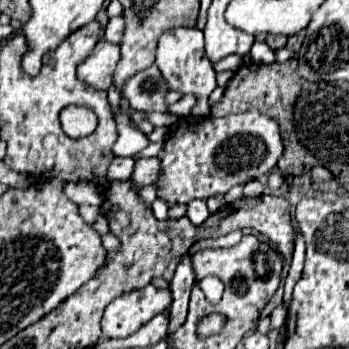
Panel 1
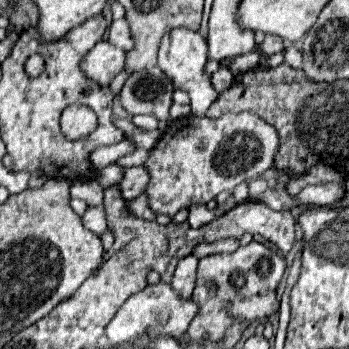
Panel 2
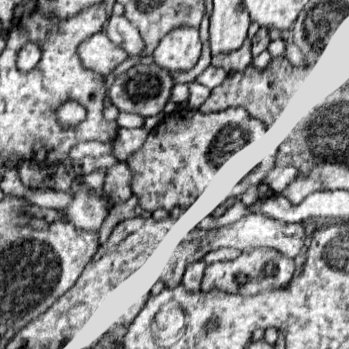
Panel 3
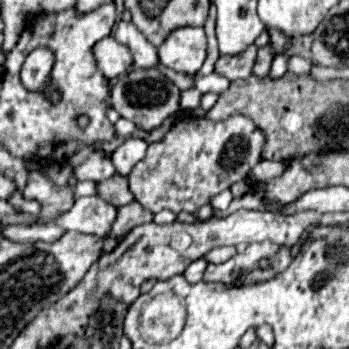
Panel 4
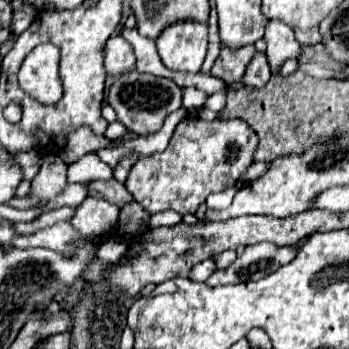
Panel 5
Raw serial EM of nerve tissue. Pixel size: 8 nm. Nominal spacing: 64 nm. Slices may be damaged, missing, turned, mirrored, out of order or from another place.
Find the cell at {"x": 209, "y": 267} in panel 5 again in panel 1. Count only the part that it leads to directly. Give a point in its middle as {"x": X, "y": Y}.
{"x": 185, "y": 279}

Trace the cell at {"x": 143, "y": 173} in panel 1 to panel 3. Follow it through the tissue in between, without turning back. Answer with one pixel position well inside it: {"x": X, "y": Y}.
{"x": 118, "y": 179}

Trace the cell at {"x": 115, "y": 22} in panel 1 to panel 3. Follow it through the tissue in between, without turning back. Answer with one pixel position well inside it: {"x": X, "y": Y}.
{"x": 121, "y": 31}

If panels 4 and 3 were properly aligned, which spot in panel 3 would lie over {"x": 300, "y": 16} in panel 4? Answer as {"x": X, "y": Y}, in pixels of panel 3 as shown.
{"x": 288, "y": 3}

